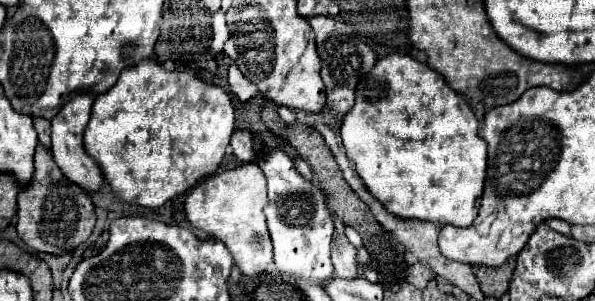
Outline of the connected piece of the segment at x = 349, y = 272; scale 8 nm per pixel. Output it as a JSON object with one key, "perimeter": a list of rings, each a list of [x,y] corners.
{"perimeter":[[[335,219],[337,227],[335,227],[335,235],[333,235],[333,251],[331,251],[331,261],[335,267],[335,275],[343,277],[343,279],[355,279],[357,277],[357,249],[351,247],[351,243],[345,237],[345,225]]]}

